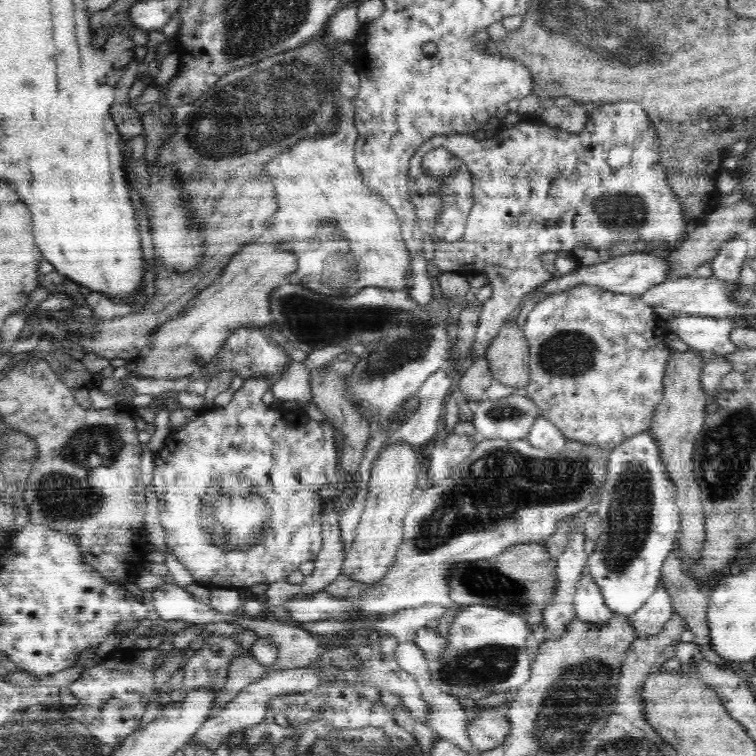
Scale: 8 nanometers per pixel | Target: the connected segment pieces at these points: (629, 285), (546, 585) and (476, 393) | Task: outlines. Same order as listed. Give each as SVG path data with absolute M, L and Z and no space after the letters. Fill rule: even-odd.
M639 248L630 249L630 254L626 250L626 254L619 255L610 260L603 260L597 265L580 265L576 270L565 274L554 276L550 281L544 282L540 292L544 292L542 299L558 294L558 291L567 291L578 285L592 285L594 287L602 287L615 294L642 295L650 290L652 286L656 286L666 281L670 272L670 261L666 256L656 256L652 253L644 253Z
M541 543L508 546L492 558L458 562L448 578L448 591L450 598L459 605L480 603L527 616L529 628L539 634L542 630L542 608L550 602L558 587L556 566L557 560ZM482 594L486 594L486 602L478 602L482 600Z
M483 356L476 358L462 372L458 388L462 397L473 407L485 397L485 391L494 380L488 360Z

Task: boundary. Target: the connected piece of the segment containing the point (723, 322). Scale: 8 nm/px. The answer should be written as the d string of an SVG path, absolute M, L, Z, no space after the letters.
M681 314L678 318L668 318L667 330L675 332L691 350L722 355L739 350L730 341L734 324L730 317L712 318Z

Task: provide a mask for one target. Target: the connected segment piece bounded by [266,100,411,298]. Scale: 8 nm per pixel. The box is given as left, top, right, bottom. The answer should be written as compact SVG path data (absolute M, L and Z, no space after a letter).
M341 100L339 110L343 111L344 116L340 121L340 127L338 130L333 131L332 134L319 135L310 137L310 140L302 140L300 144L296 144L294 148L290 148L288 152L272 158L268 164L266 164L266 174L270 178L274 178L274 188L276 188L276 200L278 200L278 212L274 214L272 218L272 234L270 234L270 240L274 242L280 242L284 244L284 248L288 248L289 251L294 251L296 257L298 257L298 266L292 274L286 276L285 282L289 282L295 286L306 287L313 290L316 293L324 294L333 298L351 298L356 294L359 294L358 290L366 288L368 286L376 286L378 288L385 288L388 290L402 290L406 289L406 286L410 284L410 268L411 260L410 253L406 248L403 235L401 234L401 224L398 220L398 215L394 212L394 209L390 207L386 201L382 200L376 194L372 194L372 191L362 183L362 175L358 171L358 167L354 164L354 152L355 144L358 140L358 129L354 124L355 105L354 101Z

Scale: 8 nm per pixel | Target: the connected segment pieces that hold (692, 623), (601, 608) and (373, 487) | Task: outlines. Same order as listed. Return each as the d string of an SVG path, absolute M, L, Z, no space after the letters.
M677 550L670 552L670 554L666 556L661 570L661 584L666 587L666 591L668 591L668 595L670 595L674 612L678 613L678 615L682 615L686 628L693 632L695 643L699 646L699 651L702 653L704 660L712 664L717 664L720 668L731 668L728 666L728 663L726 663L726 659L720 657L720 655L712 649L712 646L710 646L710 627L708 627L707 619L709 593L705 592L705 590L701 590L698 583L696 583L689 574L684 574L682 571L684 564L682 559L683 556Z
M588 567L582 571L580 584L573 596L573 605L576 617L582 621L594 624L605 623L613 613L608 609L604 596L600 593L600 587L594 581L593 575L588 571Z
M395 443L382 450L371 468L366 502L355 530L354 541L345 552L341 574L356 583L376 585L395 562L403 541L403 520L417 494L418 465L421 458L412 445Z

